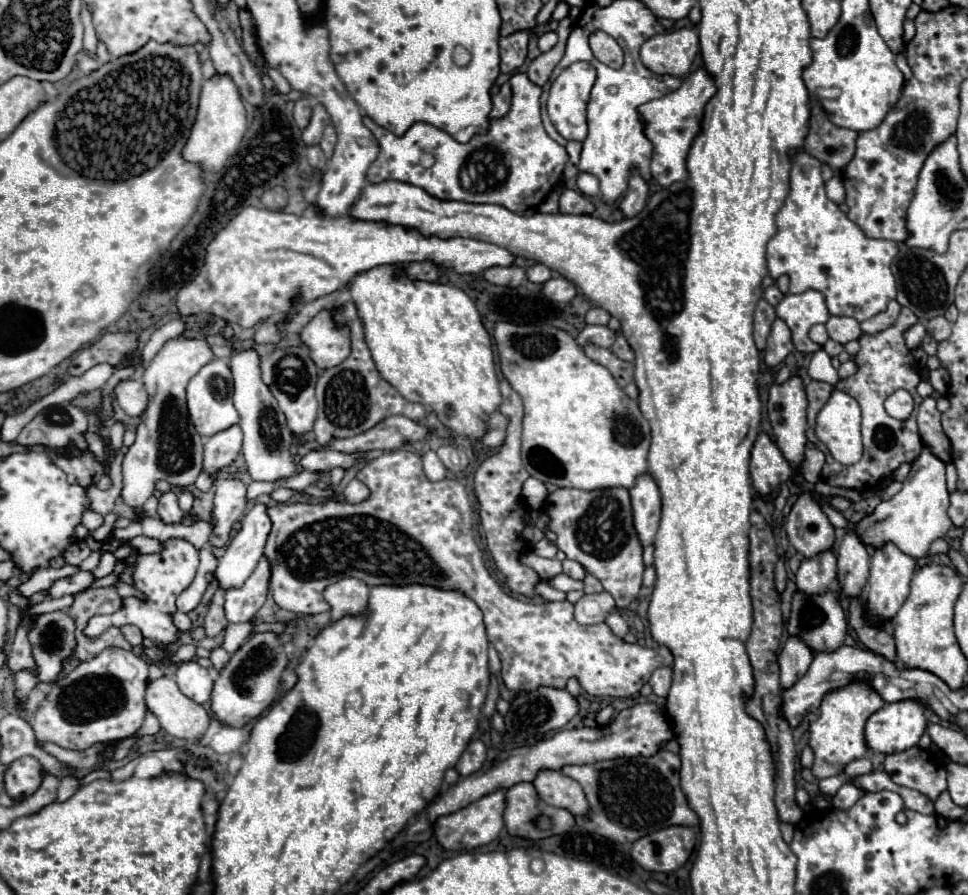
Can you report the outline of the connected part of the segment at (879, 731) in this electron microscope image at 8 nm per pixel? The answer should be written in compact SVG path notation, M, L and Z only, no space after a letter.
M899 700L877 710L865 726L871 750L891 754L913 748L927 728L925 708L917 700Z

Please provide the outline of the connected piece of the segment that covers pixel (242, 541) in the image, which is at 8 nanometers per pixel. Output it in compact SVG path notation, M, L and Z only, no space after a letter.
M255 504L245 520L243 528L229 542L217 570L213 572L221 590L241 588L245 580L253 574L257 562L263 556L263 544L267 542L267 532L271 530L271 520L263 504Z

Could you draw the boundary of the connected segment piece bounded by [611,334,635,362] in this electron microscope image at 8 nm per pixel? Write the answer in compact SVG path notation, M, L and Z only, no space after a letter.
M617 334L617 338L615 338L615 344L611 346L611 352L613 352L617 358L621 358L621 360L627 360L627 362L633 362L633 358L635 358L635 354L633 354L631 346L627 344L627 340L625 340L621 334Z

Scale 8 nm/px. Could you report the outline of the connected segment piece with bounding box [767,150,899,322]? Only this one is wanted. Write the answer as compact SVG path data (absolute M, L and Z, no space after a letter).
M801 150L801 152L795 152L795 160L793 160L793 168L791 168L791 194L787 196L783 208L781 208L779 214L777 214L777 234L775 234L775 236L769 240L769 244L767 244L767 268L769 268L769 276L771 276L773 280L777 280L781 274L787 274L789 280L791 280L789 292L799 294L799 292L805 292L805 290L819 290L819 292L825 294L825 298L827 298L827 308L829 308L829 312L831 312L833 316L851 316L851 318L855 318L857 322L863 322L863 320L869 320L869 318L873 318L875 314L883 312L883 310L887 308L887 302L893 300L895 294L897 294L897 284L895 284L895 278L893 278L893 274L891 274L891 260L895 258L897 252L899 252L899 246L897 246L895 242L891 242L891 240L867 238L865 232L863 232L855 222L851 222L851 220L847 218L847 214L841 212L841 208L839 208L835 202L831 202L831 200L827 198L827 194L825 194L825 182L823 182L823 178L821 178L821 164L819 164L819 160L815 160L813 156L809 156L809 154L803 152L803 150Z

